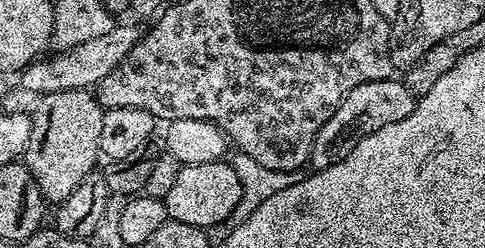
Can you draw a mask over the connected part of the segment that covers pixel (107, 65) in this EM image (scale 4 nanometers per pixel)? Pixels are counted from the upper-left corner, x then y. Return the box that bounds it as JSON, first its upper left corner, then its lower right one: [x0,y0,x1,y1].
[21,24,140,96]

